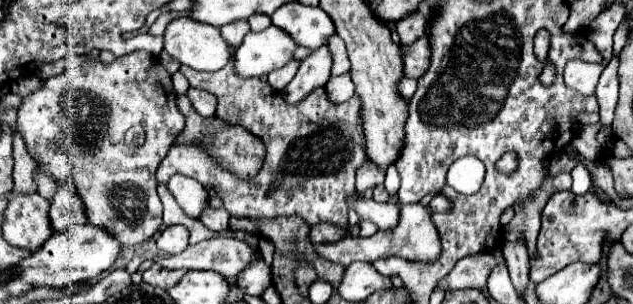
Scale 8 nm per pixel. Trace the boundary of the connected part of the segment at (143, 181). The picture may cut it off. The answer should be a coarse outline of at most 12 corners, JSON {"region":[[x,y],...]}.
{"region":[[135,50],[25,96],[17,132],[87,222],[159,230],[155,170],[185,126]]}

